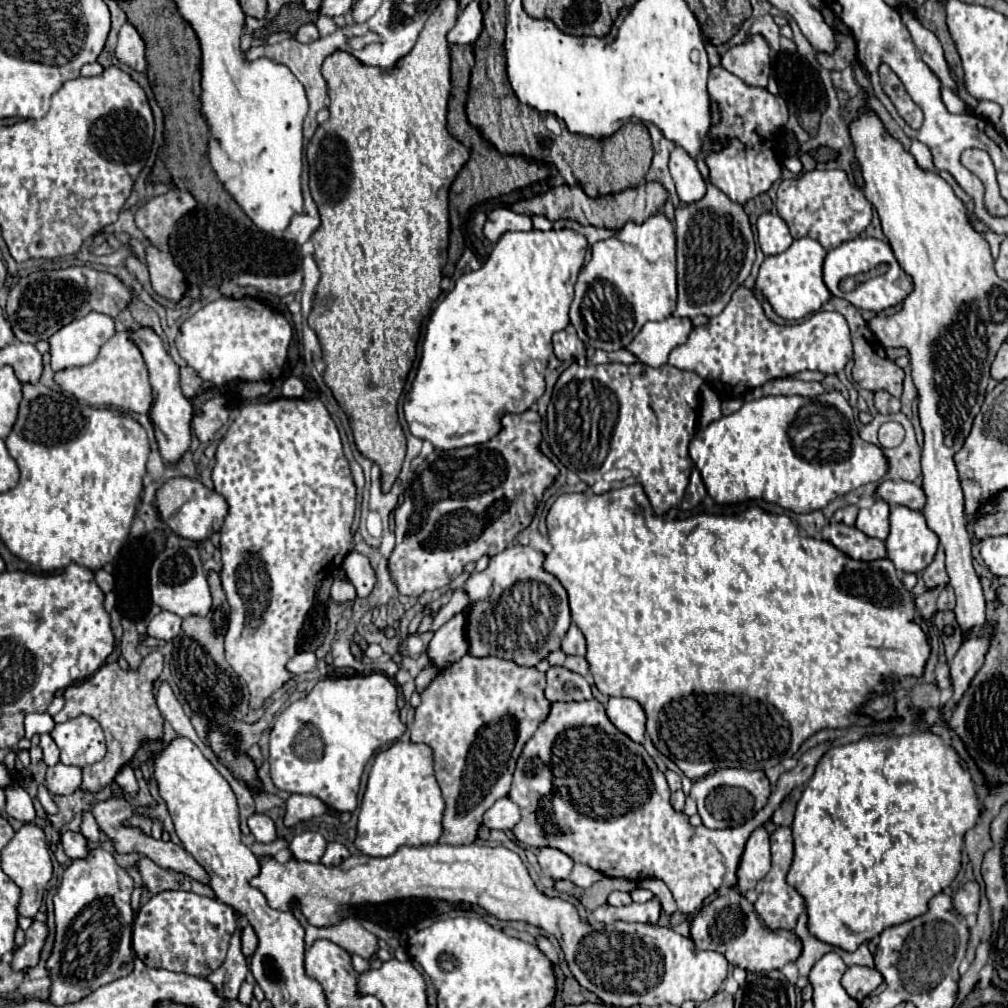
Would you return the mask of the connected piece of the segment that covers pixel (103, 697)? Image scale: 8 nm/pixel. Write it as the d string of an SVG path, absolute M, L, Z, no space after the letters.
M158 650L150 652L136 670L122 670L118 662L104 664L94 676L84 680L82 684L72 684L64 692L66 706L54 716L54 722L66 722L80 714L92 716L104 728L108 740L108 752L104 760L82 768L82 784L84 792L100 792L104 786L114 782L114 776L124 768L134 754L148 740L162 740L162 724L164 718L158 712L154 698L154 682L162 674L162 654Z

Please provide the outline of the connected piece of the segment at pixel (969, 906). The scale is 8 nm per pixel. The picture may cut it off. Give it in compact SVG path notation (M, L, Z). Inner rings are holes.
M966 882L952 898L954 908L962 914L976 914L978 912L978 900L980 900L980 886L976 882Z

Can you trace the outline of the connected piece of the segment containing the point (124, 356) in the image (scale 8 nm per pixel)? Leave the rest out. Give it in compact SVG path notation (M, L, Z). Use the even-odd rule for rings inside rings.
M116 332L100 350L96 362L82 368L66 368L54 376L66 392L84 400L90 406L114 406L128 412L148 414L152 404L152 390L148 384L148 370L138 346L130 340L128 332Z

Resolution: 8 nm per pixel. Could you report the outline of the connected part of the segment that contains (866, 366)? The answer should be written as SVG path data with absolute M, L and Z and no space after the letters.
M832 298L830 302L826 302L822 306L822 310L834 310L834 312L840 312L848 326L850 326L850 332L852 332L852 344L854 344L854 368L852 368L852 378L864 388L864 390L886 390L890 392L892 396L900 398L902 394L902 382L904 382L904 372L902 368L898 368L884 352L882 344L876 340L876 336L870 332L866 320L862 318L860 310L856 306L852 306L848 300L842 300L842 298Z

